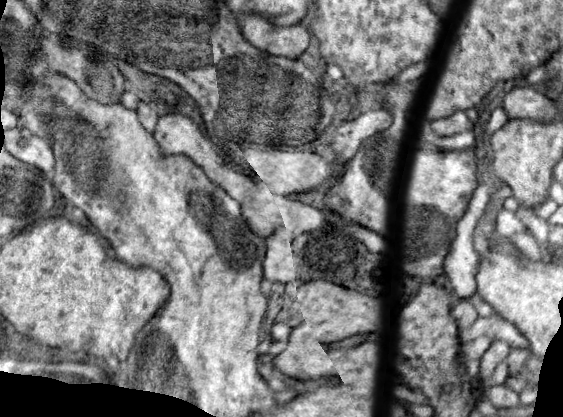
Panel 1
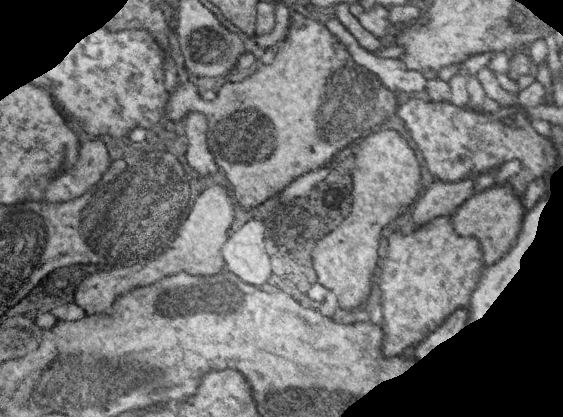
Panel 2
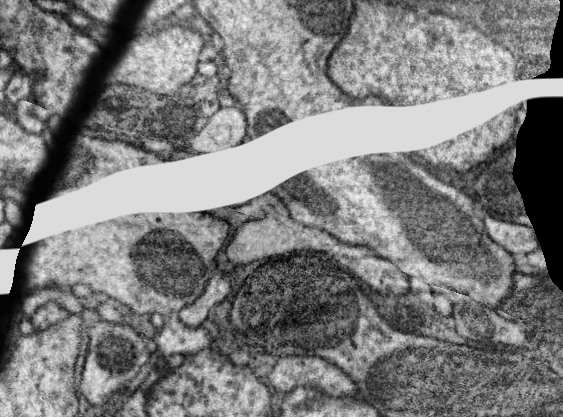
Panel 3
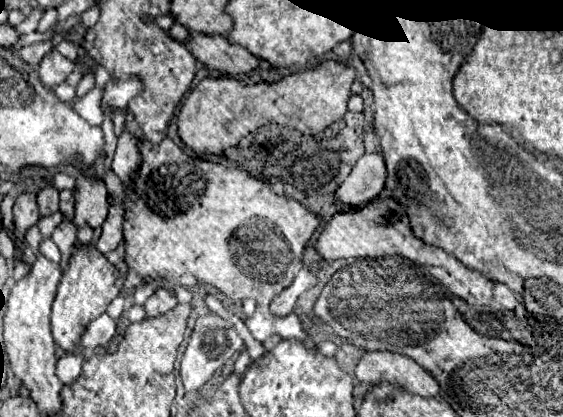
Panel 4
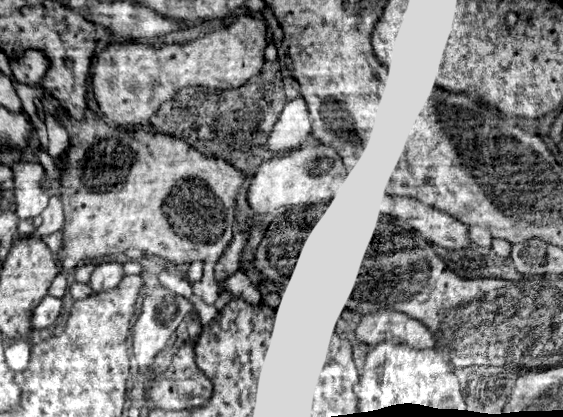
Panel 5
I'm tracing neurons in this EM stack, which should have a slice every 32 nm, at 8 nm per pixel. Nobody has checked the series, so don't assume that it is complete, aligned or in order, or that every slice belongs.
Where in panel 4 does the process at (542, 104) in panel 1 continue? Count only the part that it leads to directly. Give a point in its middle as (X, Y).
(101, 331)

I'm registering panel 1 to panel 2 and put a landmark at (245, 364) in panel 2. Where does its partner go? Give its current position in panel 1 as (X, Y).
(180, 299)

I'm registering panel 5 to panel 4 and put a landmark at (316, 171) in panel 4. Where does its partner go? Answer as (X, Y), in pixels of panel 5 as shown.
(239, 126)

